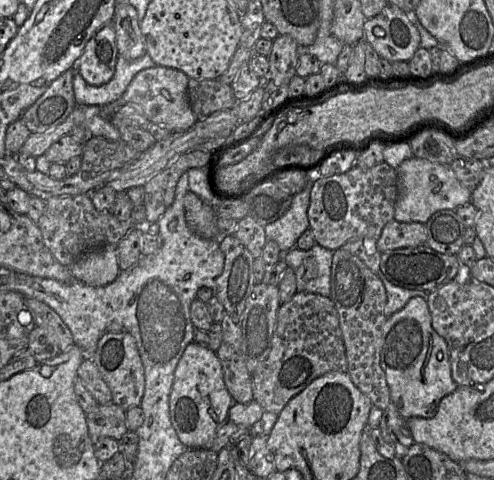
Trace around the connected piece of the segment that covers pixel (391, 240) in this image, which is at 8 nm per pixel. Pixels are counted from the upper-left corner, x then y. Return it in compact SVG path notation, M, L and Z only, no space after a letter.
M391 220L384 226L379 239L376 241L376 249L380 253L384 253L424 244L426 244L425 224L399 223L396 220Z

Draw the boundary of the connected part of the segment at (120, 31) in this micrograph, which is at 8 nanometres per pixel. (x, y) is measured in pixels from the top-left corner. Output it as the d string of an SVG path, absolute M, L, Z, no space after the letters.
M116 4L112 24L118 55L135 60L147 53L137 11L131 4Z

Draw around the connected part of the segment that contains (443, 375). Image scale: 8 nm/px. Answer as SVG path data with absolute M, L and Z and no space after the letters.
M421 297L410 299L399 311L387 319L383 327L380 365L385 372L391 403L404 419L432 418L443 397L458 388L451 376L451 364L446 341L432 327L427 302Z

